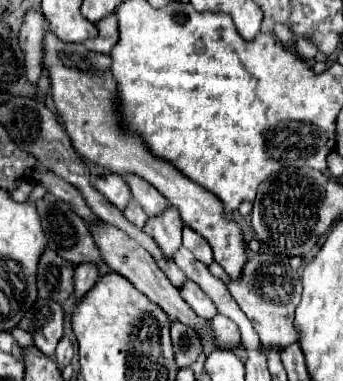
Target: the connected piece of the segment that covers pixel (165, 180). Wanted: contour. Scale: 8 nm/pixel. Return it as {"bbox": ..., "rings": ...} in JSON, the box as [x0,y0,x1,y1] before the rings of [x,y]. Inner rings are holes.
{"bbox":[44,32,246,276],"rings":[[[46,32],[44,68],[48,70],[56,112],[62,118],[64,130],[70,136],[76,152],[82,158],[108,168],[110,172],[120,176],[136,174],[156,186],[162,196],[166,196],[170,204],[178,208],[184,224],[208,240],[214,250],[214,260],[228,272],[228,276],[238,276],[242,272],[242,264],[246,262],[246,246],[236,222],[226,220],[220,200],[212,192],[198,188],[198,184],[192,180],[186,180],[176,168],[170,168],[170,164],[162,164],[162,160],[146,156],[146,148],[142,148],[134,136],[118,136],[118,126],[114,124],[116,92],[114,78],[110,76],[110,56],[90,52],[82,44],[62,42],[52,32]]]}

